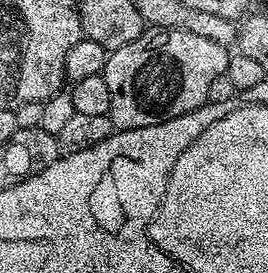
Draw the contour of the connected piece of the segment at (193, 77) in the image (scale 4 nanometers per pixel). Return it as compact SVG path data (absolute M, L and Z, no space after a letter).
M167 27L143 30L142 35L136 37L136 41L111 51L106 56L106 67L101 74L104 77L104 81L108 81L108 94L112 96L112 105L109 113L110 120L114 122L117 130L131 131L132 129L140 129L148 125L160 125L160 121L172 121L172 117L180 117L180 113L188 113L192 109L202 107L208 101L208 89L212 85L212 81L216 81L216 77L220 74L226 73L226 66L229 60L230 55L227 48L221 47L216 41L208 41L208 37L199 37L197 33L184 33L180 29L168 29Z

